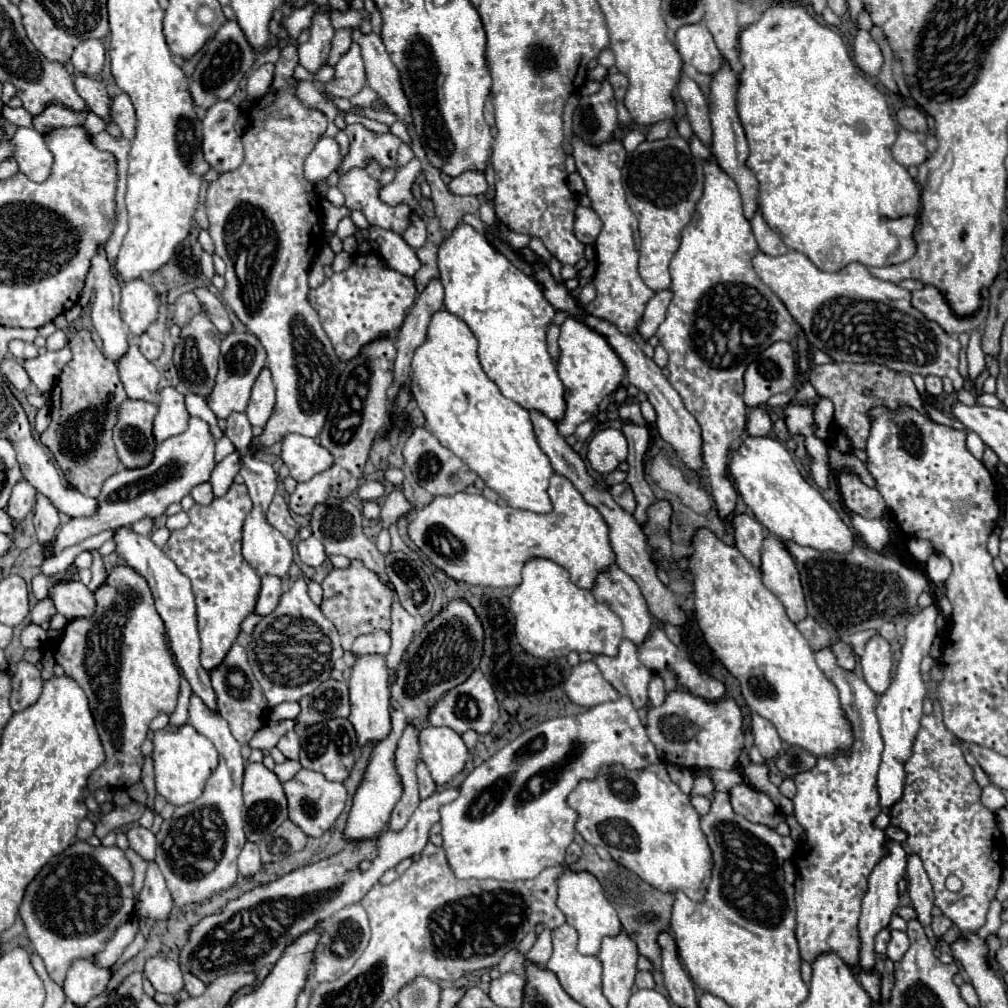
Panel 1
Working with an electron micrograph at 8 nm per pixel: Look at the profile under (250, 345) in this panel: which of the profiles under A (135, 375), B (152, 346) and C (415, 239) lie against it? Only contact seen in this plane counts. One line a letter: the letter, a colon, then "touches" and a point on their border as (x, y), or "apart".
A: apart
B: apart
C: apart

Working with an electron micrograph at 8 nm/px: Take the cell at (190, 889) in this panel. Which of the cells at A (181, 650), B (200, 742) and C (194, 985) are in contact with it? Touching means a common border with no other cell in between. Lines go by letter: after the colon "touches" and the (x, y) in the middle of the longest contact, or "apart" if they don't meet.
A: touches (205, 704)
B: touches (211, 772)
C: apart

